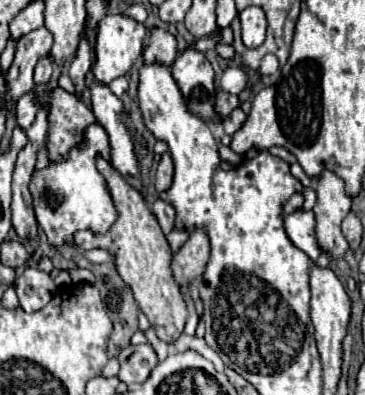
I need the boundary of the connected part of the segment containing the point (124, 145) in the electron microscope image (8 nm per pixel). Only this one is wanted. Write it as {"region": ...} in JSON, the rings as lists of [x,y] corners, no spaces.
{"region":[[[93,85],[91,107],[97,121],[105,127],[111,141],[111,163],[123,177],[139,177],[139,161],[135,157],[135,145],[131,131],[125,125],[123,103],[115,97],[107,85]]]}

